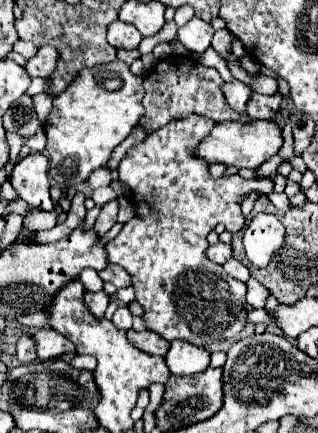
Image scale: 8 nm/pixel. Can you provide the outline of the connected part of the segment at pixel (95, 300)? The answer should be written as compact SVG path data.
M86 292L84 304L96 318L104 318L104 312L108 308L108 296L104 292Z

